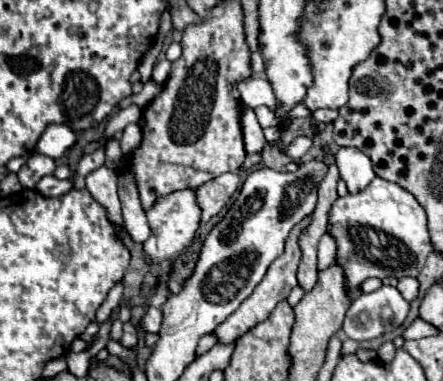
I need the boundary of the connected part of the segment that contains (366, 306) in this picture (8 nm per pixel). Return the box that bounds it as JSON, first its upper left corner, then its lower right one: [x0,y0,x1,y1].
[342,287,410,341]

